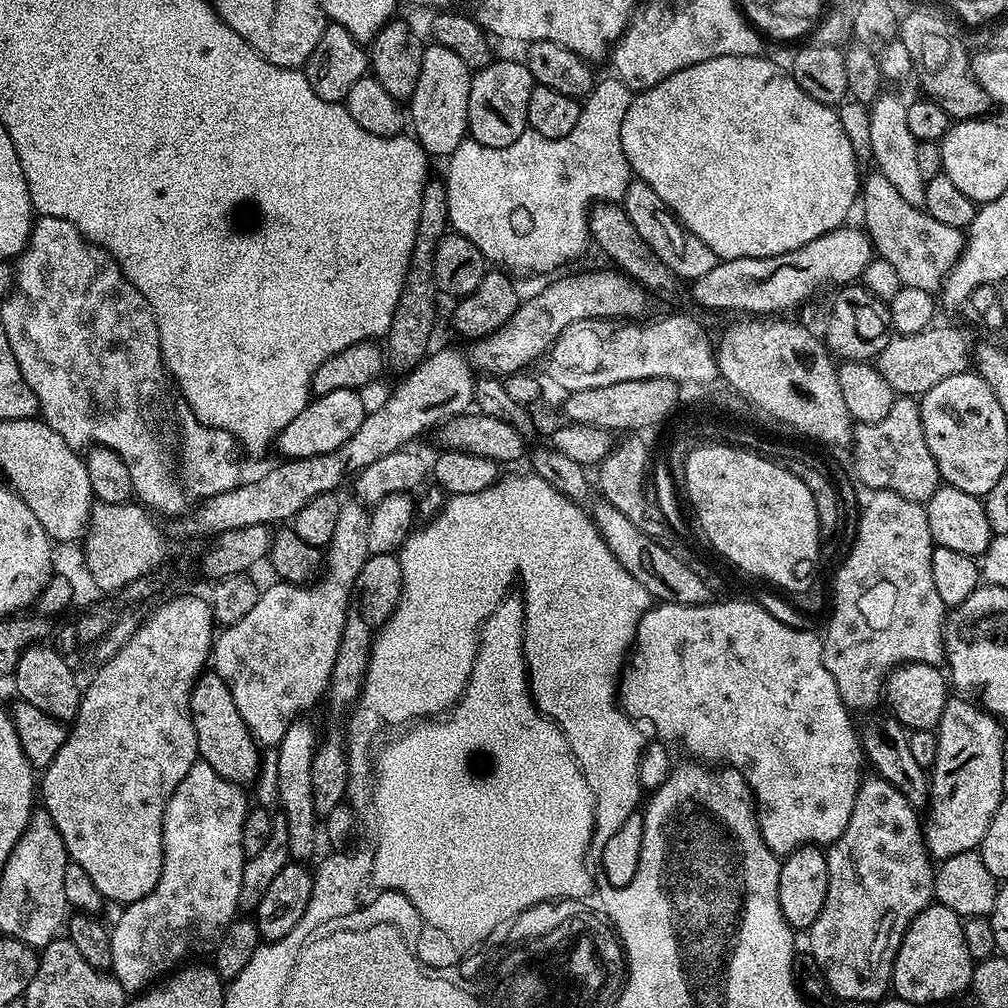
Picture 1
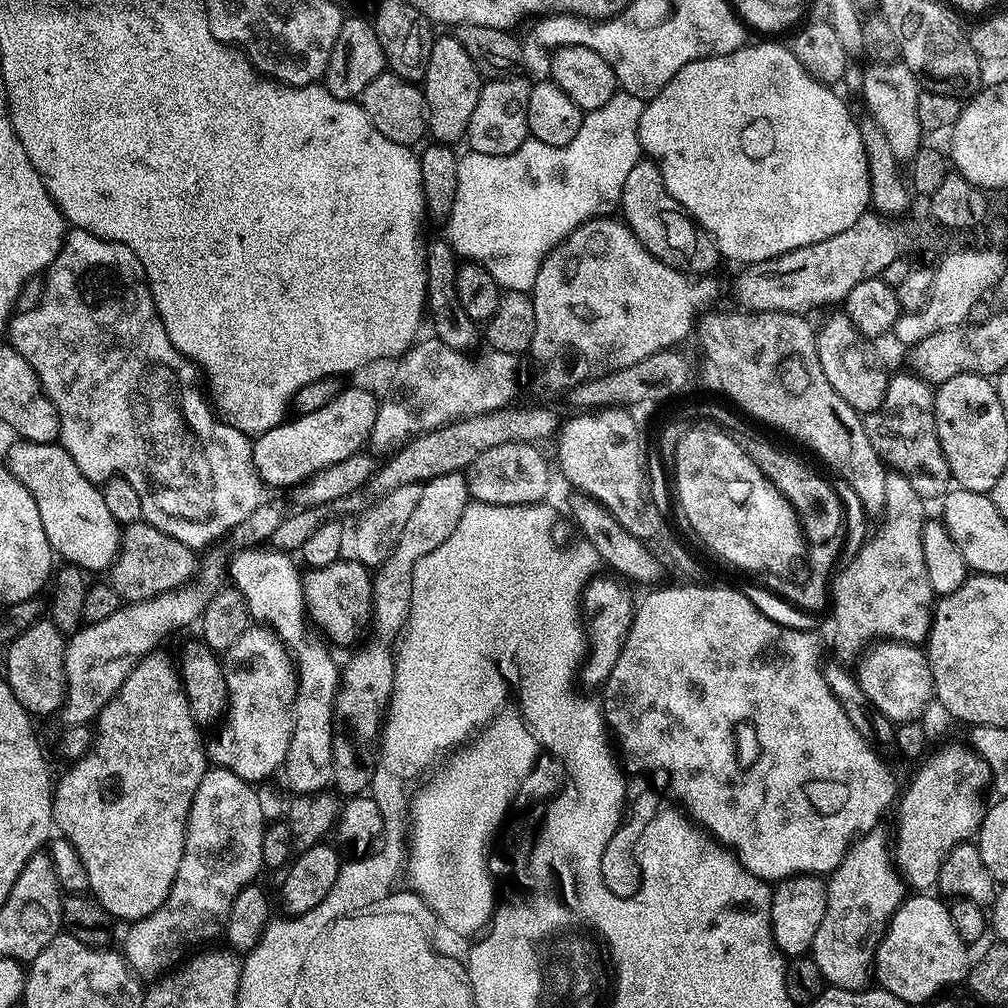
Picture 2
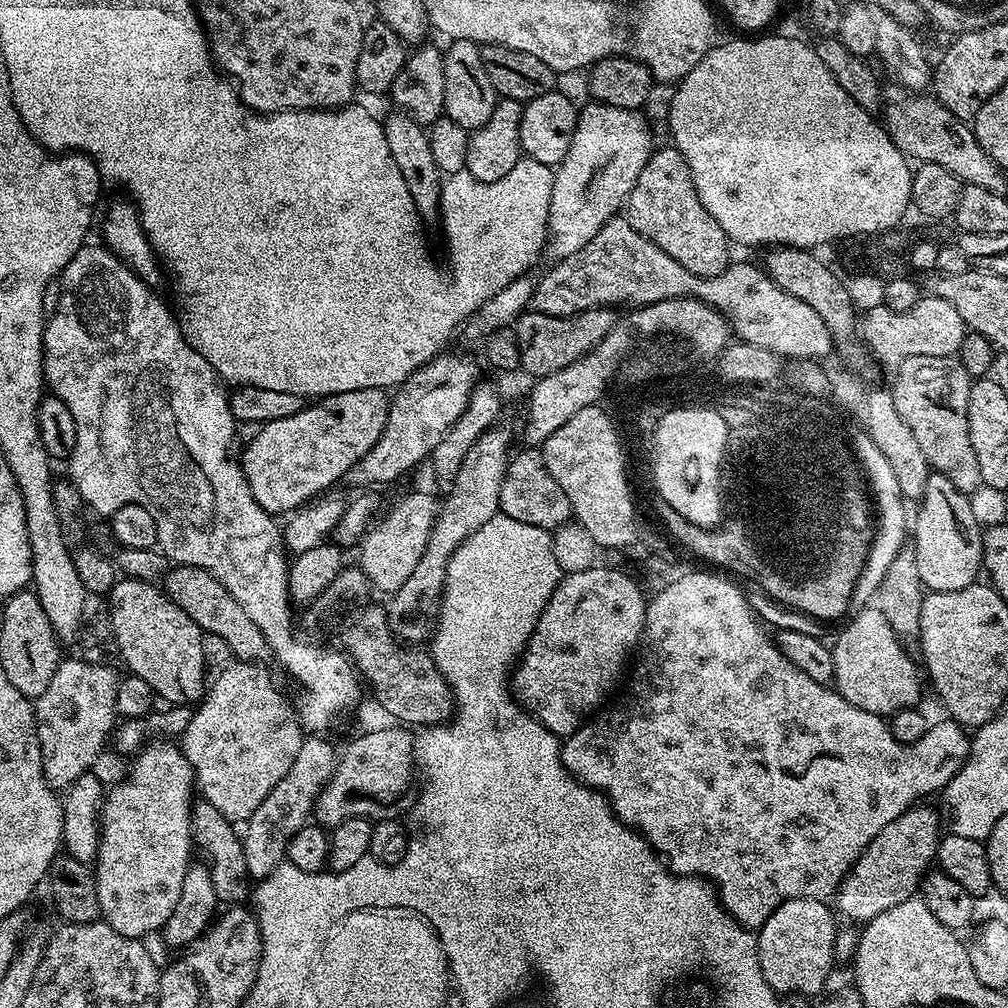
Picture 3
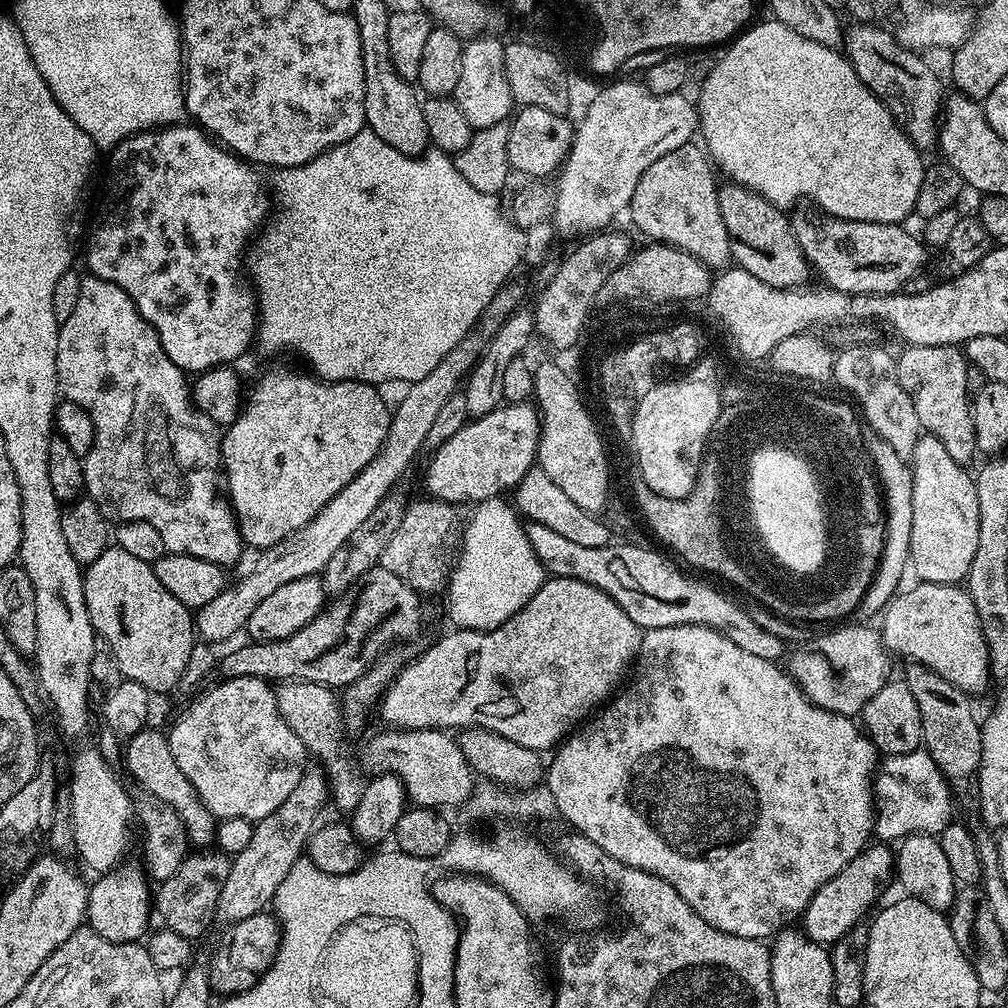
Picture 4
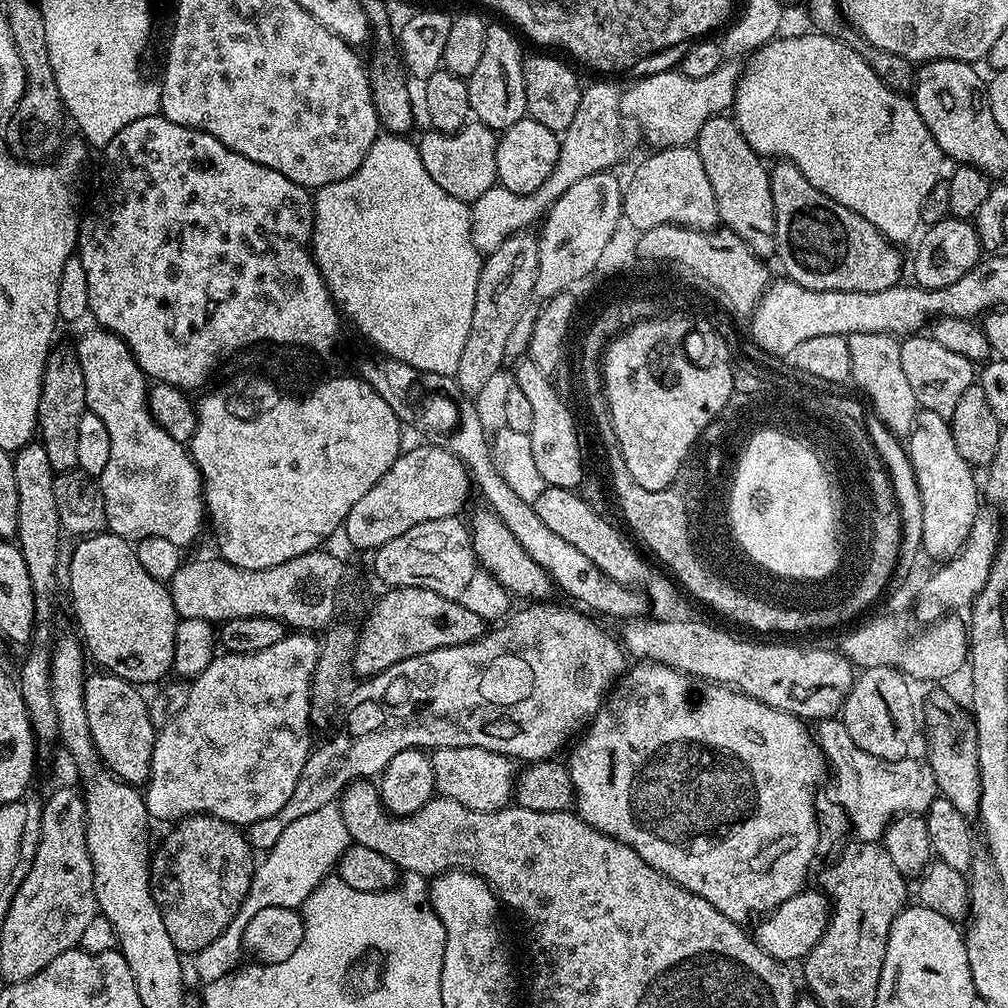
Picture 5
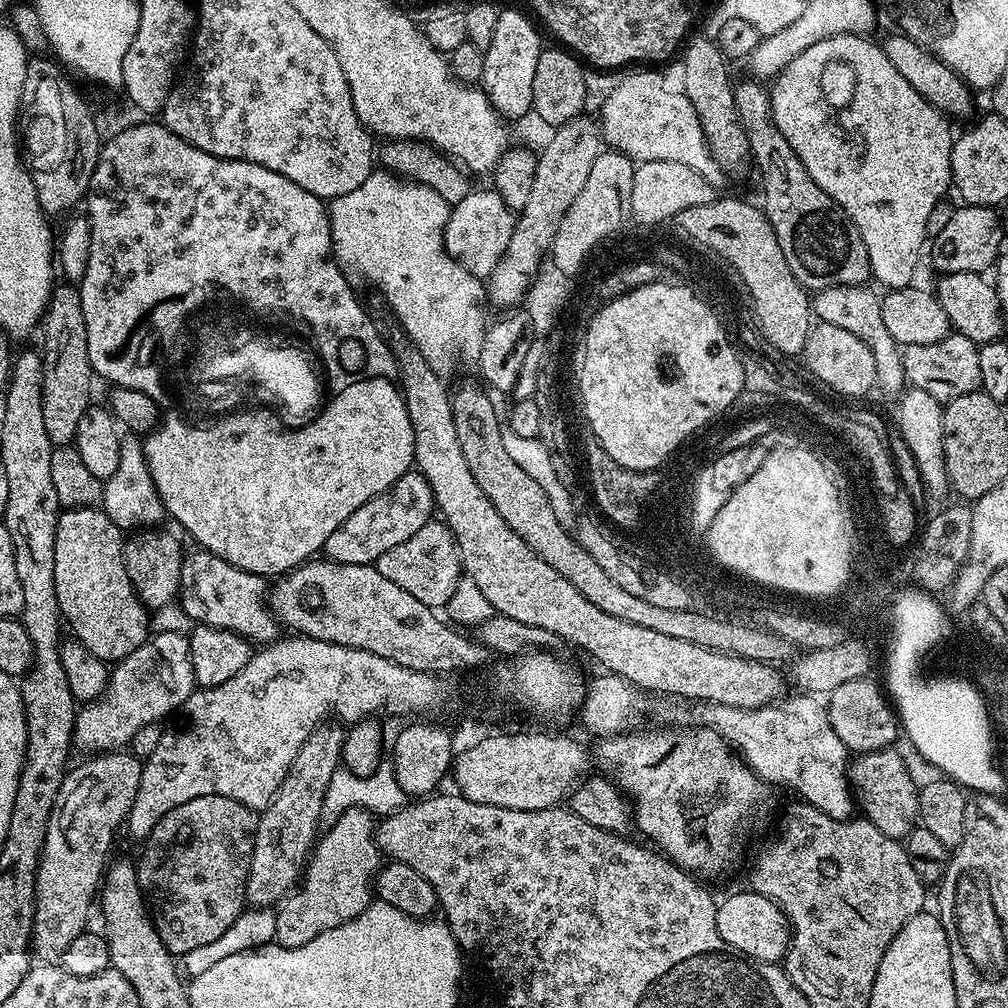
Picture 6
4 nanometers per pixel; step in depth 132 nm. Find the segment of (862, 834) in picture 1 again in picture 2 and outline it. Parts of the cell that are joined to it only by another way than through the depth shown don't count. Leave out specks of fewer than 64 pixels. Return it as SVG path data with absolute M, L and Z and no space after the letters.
M868 834L849 848L840 865L827 877L828 897L822 926L812 936L810 955L831 987L861 991L870 984L874 945L906 896L905 885L894 869L890 844Z

